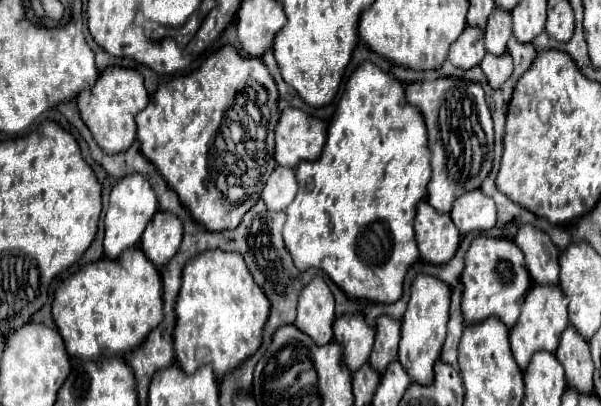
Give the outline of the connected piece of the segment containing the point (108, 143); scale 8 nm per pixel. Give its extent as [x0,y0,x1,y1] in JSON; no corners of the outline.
[78,67,148,153]

